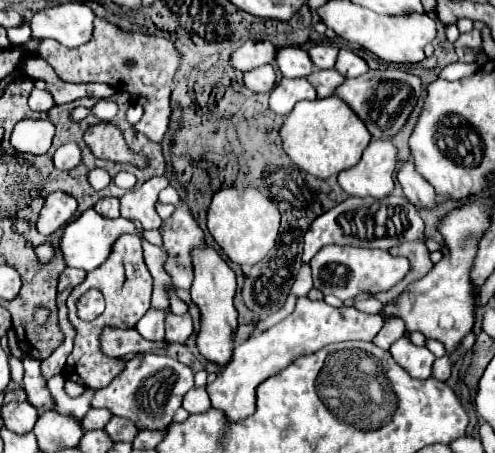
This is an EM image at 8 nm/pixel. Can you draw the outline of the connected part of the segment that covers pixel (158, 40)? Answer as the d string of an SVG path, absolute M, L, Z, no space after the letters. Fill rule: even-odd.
M97 18L93 38L87 44L65 48L57 40L43 40L35 54L47 60L65 82L105 82L115 90L129 92L131 100L145 110L135 130L153 142L163 140L171 122L171 82L181 66L181 54L171 40L143 32L125 32L109 20Z

